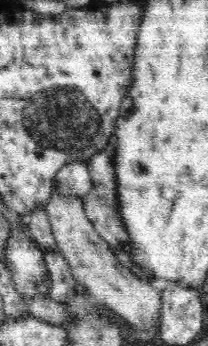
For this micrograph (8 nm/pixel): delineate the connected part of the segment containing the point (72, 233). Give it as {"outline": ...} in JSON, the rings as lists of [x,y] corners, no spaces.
{"outline":[[[53,185],[50,199],[45,205],[47,216],[58,246],[58,251],[70,264],[76,283],[83,285],[93,302],[106,305],[118,317],[138,330],[149,330],[161,321],[162,286],[138,278],[130,268],[122,266],[118,256],[106,240],[95,230],[87,218],[80,197],[62,195]]]}

